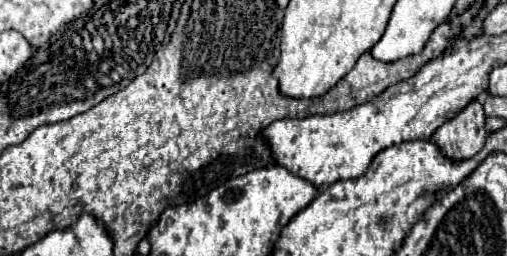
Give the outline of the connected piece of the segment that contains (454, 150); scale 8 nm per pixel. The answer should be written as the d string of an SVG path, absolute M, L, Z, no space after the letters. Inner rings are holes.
M479 100L469 102L455 118L447 120L433 134L441 152L453 160L467 160L475 156L487 138L485 114Z

